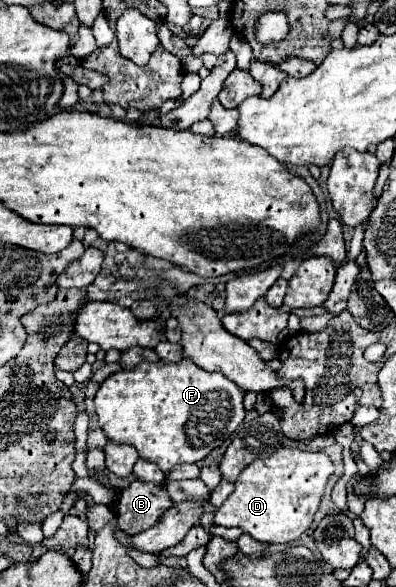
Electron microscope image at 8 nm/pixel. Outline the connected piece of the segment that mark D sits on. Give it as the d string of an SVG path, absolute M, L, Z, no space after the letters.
M281 447L267 459L255 459L245 467L235 483L235 491L215 511L213 525L241 527L263 543L291 543L311 527L313 515L323 497L333 463L325 453Z

